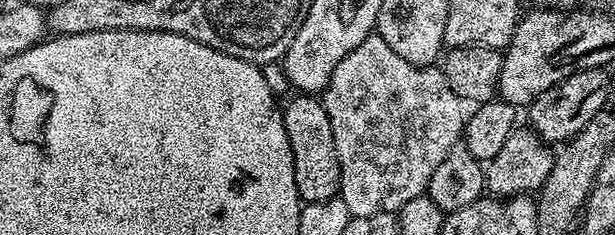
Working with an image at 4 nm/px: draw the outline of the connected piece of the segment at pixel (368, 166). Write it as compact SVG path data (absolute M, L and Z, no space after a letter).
M376 33L366 38L354 51L350 51L350 55L346 55L346 59L342 59L342 63L338 63L332 81L322 94L322 100L326 107L326 115L330 115L330 127L334 131L334 147L338 151L338 163L340 164L340 192L338 196L344 200L346 207L354 217L396 213L403 205L410 203L410 199L425 196L430 183L430 175L434 175L438 163L442 163L442 159L446 159L446 155L458 144L464 132L465 106L462 104L460 97L454 95L454 91L450 91L443 72L436 67L421 67L406 63Z

